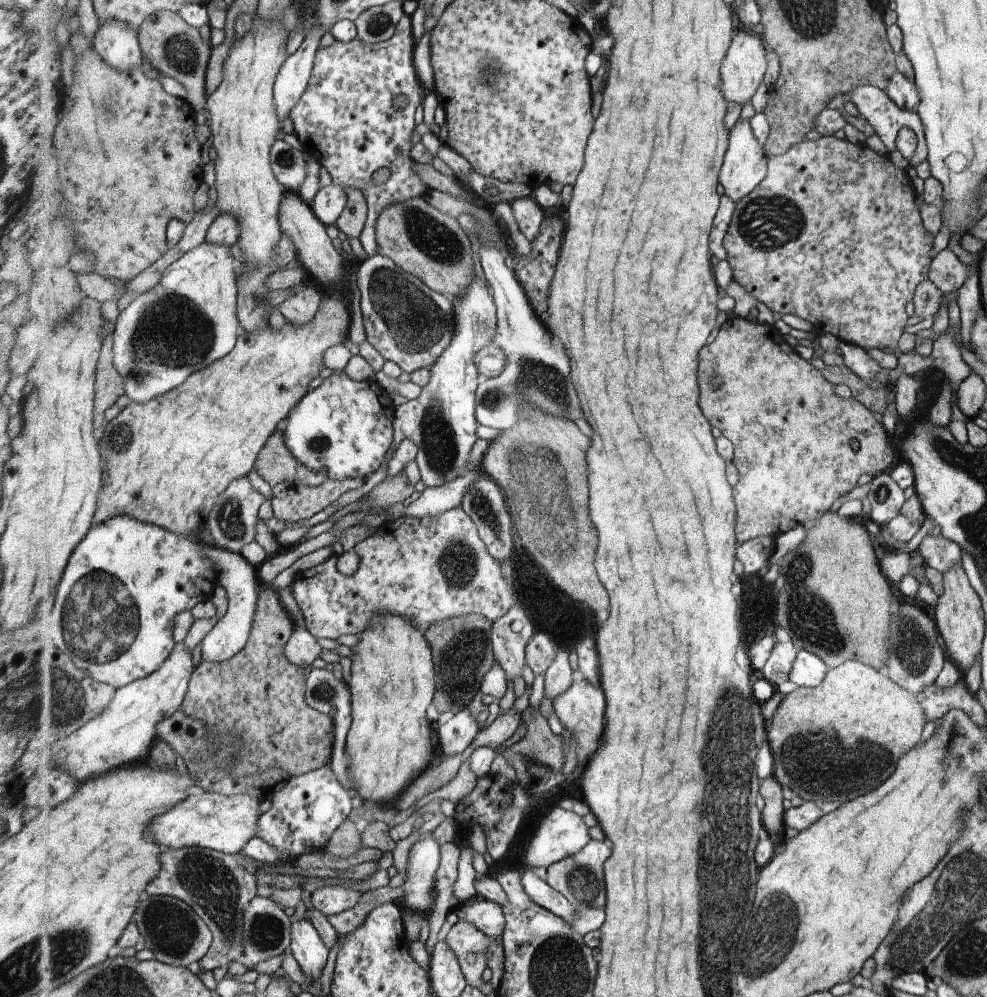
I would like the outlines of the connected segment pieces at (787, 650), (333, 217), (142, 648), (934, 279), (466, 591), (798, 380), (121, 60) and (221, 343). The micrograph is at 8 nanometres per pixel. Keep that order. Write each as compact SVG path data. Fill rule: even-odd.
M791 640L779 642L762 670L763 678L769 681L774 688L785 681L791 681L791 670L793 670L793 664L797 660L799 651L800 649Z
M332 182L330 185L319 189L311 206L317 218L324 225L327 227L337 225L339 217L347 208L346 187Z
M113 516L113 518L106 520L104 523L95 523L93 532L79 544L77 552L73 554L73 560L71 560L71 564L69 564L69 568L65 572L65 578L63 578L63 582L58 587L54 607L44 606L42 612L36 614L34 627L29 631L28 636L44 643L53 641L81 670L84 670L95 680L111 684L117 689L151 676L163 666L163 663L172 655L173 648L178 643L174 637L177 616L182 612L193 610L200 602L211 600L213 594L215 594L215 588L219 585L219 575L217 568L215 568L215 562L209 556L205 556L204 545L196 537L185 536L183 538L183 535L177 536L177 534L169 532L169 529L162 526L137 522L135 518L129 518L129 516L117 516L117 518Z
M947 247L939 251L929 264L929 282L942 292L956 291L967 278L969 268Z
M463 507L451 508L449 512L430 520L422 520L409 515L398 517L381 524L375 532L358 542L353 550L359 554L359 570L345 576L337 568L339 555L332 554L322 563L300 571L294 576L292 593L303 610L306 626L317 638L337 640L343 634L359 634L373 623L373 616L381 612L405 616L413 620L423 632L429 626L446 622L449 618L465 614L482 614L495 622L517 604L513 584L507 584L503 568L497 558L488 550L488 545L480 536L478 524Z
M728 314L712 343L705 345L703 352L701 352L701 372L699 372L699 376L701 376L701 380L699 380L699 384L701 384L701 408L703 408L703 412L709 418L713 428L718 428L723 436L729 438L735 448L734 462L735 466L739 468L740 476L739 482L737 482L733 489L738 508L737 540L739 540L739 544L759 537L783 535L801 526L801 524L808 520L819 519L831 510L831 506L843 494L847 494L853 488L857 488L857 482L859 482L859 478L863 474L868 474L874 478L880 475L889 464L892 464L894 455L889 447L889 436L881 422L877 422L877 418L875 418L875 414L871 412L871 409L867 408L859 398L854 396L851 396L849 399L839 398L839 394L833 392L832 382L825 378L824 371L817 370L811 362L801 358L793 347L787 344L787 340L773 325L753 323L752 321ZM716 376L719 378L720 383L716 388L712 388L711 380Z
M111 19L100 22L92 42L107 64L121 72L127 72L147 61L139 33L127 22Z
M205 241L171 263L152 289L141 293L118 313L112 334L112 364L122 377L124 394L133 403L145 403L163 396L183 384L187 376L207 368L236 347L242 332L237 318L237 265L227 244Z

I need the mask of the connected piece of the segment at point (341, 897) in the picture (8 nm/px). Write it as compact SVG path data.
M327 885L317 888L311 894L311 901L317 910L327 914L337 914L359 904L362 894L340 885Z

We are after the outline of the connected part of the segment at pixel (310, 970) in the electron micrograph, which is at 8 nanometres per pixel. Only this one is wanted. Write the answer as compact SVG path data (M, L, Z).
M307 915L300 919L292 917L292 943L290 951L296 959L302 973L313 980L319 981L321 972L327 964L329 956L328 945L324 942L324 937L315 928L312 920Z

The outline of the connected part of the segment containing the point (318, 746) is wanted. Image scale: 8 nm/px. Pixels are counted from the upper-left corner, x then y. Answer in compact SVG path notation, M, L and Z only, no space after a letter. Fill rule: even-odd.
M263 584L249 644L227 662L202 660L193 672L183 712L203 720L208 728L205 736L213 741L221 733L241 737L245 748L228 758L245 760L233 772L235 782L241 775L248 778L251 773L271 768L281 768L288 778L299 777L329 766L333 758L333 717L307 704L305 670L291 664L283 654L295 632L294 619L278 589Z

